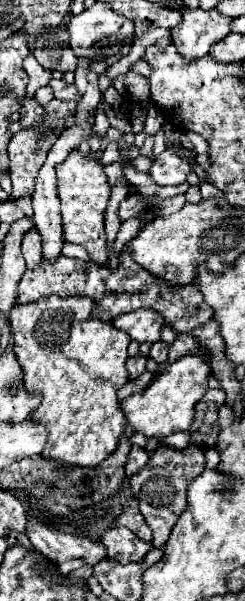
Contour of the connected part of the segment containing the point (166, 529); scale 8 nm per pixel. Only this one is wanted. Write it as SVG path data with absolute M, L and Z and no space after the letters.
M161 444L153 452L145 468L141 468L137 474L129 478L133 496L139 500L139 510L153 530L153 546L167 544L171 528L175 526L179 514L187 506L187 486L203 472L203 466L205 466L205 456L199 446L191 444L187 446L187 450L173 450Z

